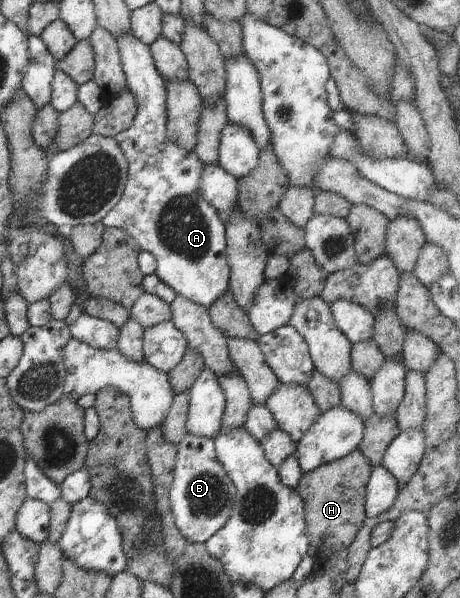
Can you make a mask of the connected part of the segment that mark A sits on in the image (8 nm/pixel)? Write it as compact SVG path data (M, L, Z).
M132 33L123 34L117 39L127 87L134 94L137 112L133 124L118 133L115 140L128 162L129 176L116 207L101 221L106 228L123 229L142 251L150 252L157 261L155 274L169 285L178 296L210 309L219 295L222 295L230 281L230 266L225 252L227 239L225 225L218 212L204 199L201 191L201 167L203 163L194 151L181 148L166 136L167 130L167 93L163 77L158 73L150 46L142 43Z

